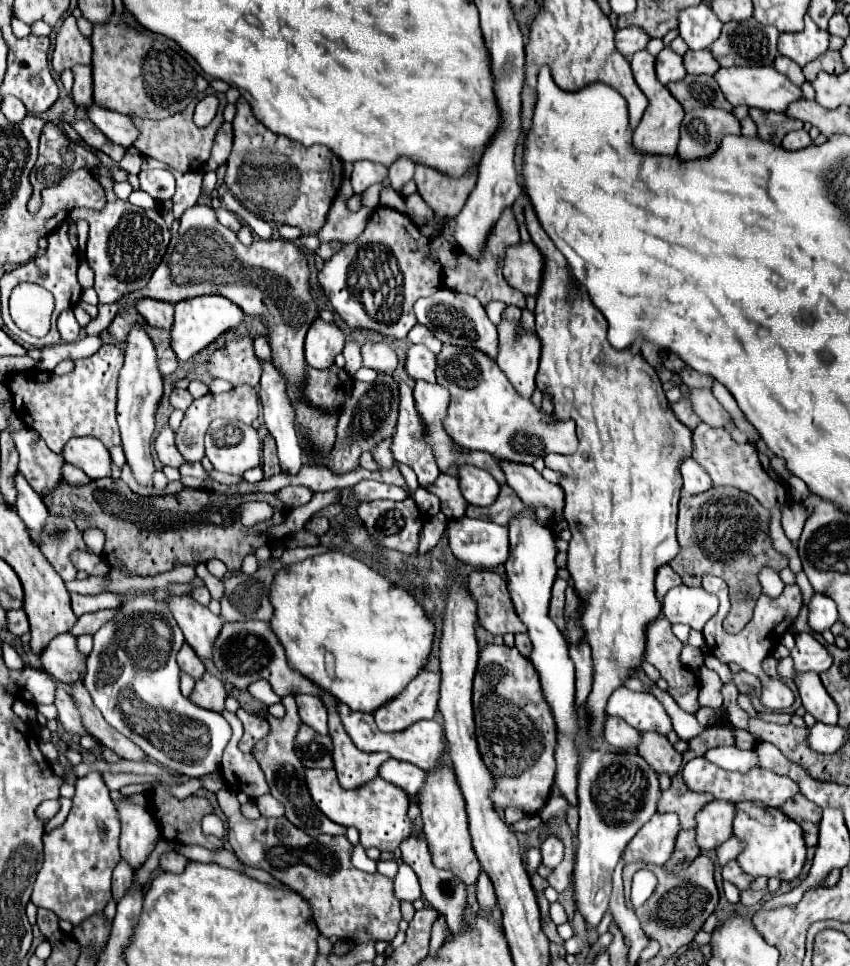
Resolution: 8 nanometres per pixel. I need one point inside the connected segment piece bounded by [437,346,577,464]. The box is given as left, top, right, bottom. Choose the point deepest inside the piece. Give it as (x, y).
(485, 413)

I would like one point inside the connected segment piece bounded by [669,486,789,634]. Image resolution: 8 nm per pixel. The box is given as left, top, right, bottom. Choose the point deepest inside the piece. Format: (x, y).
(723, 532)

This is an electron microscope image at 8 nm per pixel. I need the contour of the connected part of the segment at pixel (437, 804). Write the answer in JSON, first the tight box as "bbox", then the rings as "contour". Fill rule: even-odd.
{"bbox":[419,754,479,884],"contour":[[[449,754],[443,756],[443,764],[439,770],[429,772],[423,790],[419,792],[419,808],[423,820],[423,836],[429,844],[429,852],[433,858],[435,868],[451,870],[457,878],[463,878],[467,884],[475,884],[479,876],[479,860],[471,846],[471,836],[467,828],[467,814],[465,814],[465,800],[455,782],[455,774],[451,770]]]}

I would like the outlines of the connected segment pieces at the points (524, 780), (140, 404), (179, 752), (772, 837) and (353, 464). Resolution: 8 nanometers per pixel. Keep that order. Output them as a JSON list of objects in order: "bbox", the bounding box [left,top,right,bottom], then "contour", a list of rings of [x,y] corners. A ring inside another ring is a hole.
[{"bbox":[473,646,557,814],"contour":[[[483,646],[473,684],[473,710],[479,750],[495,776],[495,790],[491,792],[495,806],[521,806],[527,814],[539,812],[553,786],[557,730],[531,660],[521,656],[517,648]]]},{"bbox":[117,324,163,486],"contour":[[[136,324],[125,342],[125,360],[117,382],[117,422],[121,428],[121,446],[127,464],[135,480],[143,486],[153,486],[155,464],[151,456],[151,442],[155,434],[155,416],[161,398],[163,398],[163,376],[157,368],[154,344],[141,325]]]},{"bbox":[85,596,231,778],"contour":[[[131,596],[123,602],[121,614],[101,626],[97,630],[93,650],[87,660],[87,674],[85,674],[85,688],[89,690],[95,706],[101,710],[105,720],[131,742],[135,742],[149,760],[159,762],[161,766],[175,770],[177,774],[185,774],[191,778],[201,778],[219,770],[221,754],[231,738],[231,728],[227,726],[225,718],[219,712],[205,710],[195,706],[189,698],[185,698],[179,690],[179,666],[177,666],[177,652],[183,646],[185,638],[171,616],[165,602],[157,602],[151,596]]]},{"bbox":[733,802,807,882],"contour":[[[739,802],[733,832],[737,838],[745,840],[745,850],[737,856],[737,862],[747,874],[753,874],[753,878],[767,876],[779,878],[781,882],[793,882],[801,874],[807,852],[803,842],[803,830],[783,812],[775,808],[765,808],[757,802]]]},{"bbox":[327,374,399,474],"contour":[[[379,374],[375,382],[353,382],[351,398],[347,400],[347,406],[343,406],[339,424],[337,424],[337,440],[335,446],[327,458],[327,468],[335,474],[351,472],[359,466],[359,454],[371,452],[377,442],[393,436],[395,424],[397,424],[397,412],[399,412],[399,386],[393,378],[387,374]]]}]

